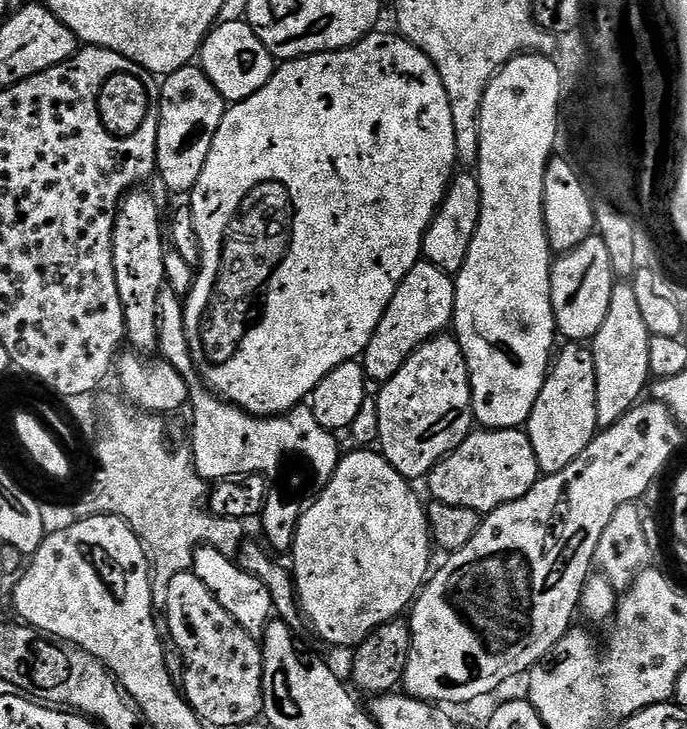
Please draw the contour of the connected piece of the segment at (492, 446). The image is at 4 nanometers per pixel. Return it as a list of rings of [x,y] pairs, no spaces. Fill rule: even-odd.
[[[493,428],[469,434],[451,454],[433,466],[426,477],[426,485],[432,491],[432,500],[441,500],[450,506],[466,506],[487,514],[498,506],[506,506],[522,498],[541,476],[538,458],[534,458],[534,446],[530,446],[527,431]]]

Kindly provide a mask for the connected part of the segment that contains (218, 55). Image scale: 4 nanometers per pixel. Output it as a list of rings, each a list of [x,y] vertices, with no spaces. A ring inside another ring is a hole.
[[[247,19],[225,24],[217,23],[200,47],[198,64],[228,102],[245,100],[262,90],[262,86],[266,86],[274,71],[274,57],[260,41],[255,28]]]

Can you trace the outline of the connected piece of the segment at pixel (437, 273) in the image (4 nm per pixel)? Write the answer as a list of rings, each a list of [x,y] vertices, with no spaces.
[[[421,258],[410,274],[402,278],[394,298],[390,298],[390,306],[386,306],[386,314],[382,314],[382,322],[378,322],[378,330],[374,330],[374,338],[370,338],[370,346],[366,346],[362,363],[369,381],[383,382],[394,378],[394,374],[402,370],[405,362],[427,340],[441,335],[451,325],[455,305],[455,279],[429,260]]]

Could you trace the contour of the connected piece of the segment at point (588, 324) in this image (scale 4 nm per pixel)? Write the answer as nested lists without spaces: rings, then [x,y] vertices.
[[[599,234],[588,236],[586,242],[563,253],[552,266],[552,309],[557,333],[568,342],[591,342],[598,330],[602,330],[602,322],[606,322],[606,313],[610,311],[610,294],[617,282],[617,276],[611,268],[609,248]]]

